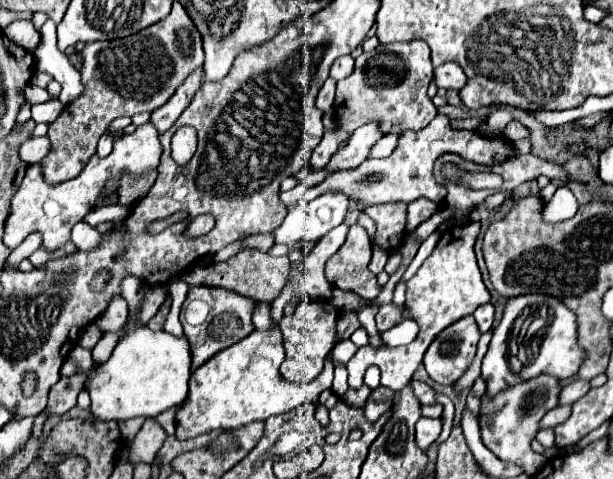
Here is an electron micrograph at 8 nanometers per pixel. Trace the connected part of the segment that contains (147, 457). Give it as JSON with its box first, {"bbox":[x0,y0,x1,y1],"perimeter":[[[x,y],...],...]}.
{"bbox":[129,419,167,463],"perimeter":[[[149,419],[151,425],[143,425],[141,431],[135,435],[135,439],[129,445],[129,461],[131,463],[151,463],[161,449],[167,434],[153,419]]]}

